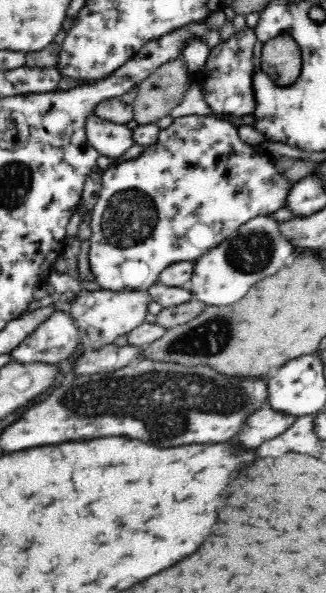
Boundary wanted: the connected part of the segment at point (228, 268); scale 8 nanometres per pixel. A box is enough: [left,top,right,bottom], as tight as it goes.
[187,214,299,306]

